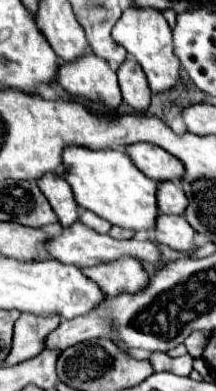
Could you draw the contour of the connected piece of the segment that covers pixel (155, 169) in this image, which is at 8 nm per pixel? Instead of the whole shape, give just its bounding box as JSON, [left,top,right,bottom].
[128,143,184,183]

